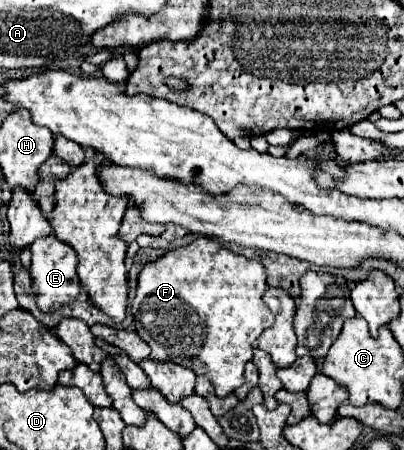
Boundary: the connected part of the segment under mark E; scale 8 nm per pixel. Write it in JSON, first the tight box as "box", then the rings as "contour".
{"box":[29,236,81,312],"contour":[[[47,236],[47,238],[35,240],[35,244],[31,246],[31,254],[33,254],[33,262],[31,262],[29,272],[31,272],[33,294],[37,298],[39,310],[53,312],[55,308],[61,308],[61,306],[75,302],[81,292],[75,250],[71,246],[67,246],[65,242],[59,242],[55,236]]]}

